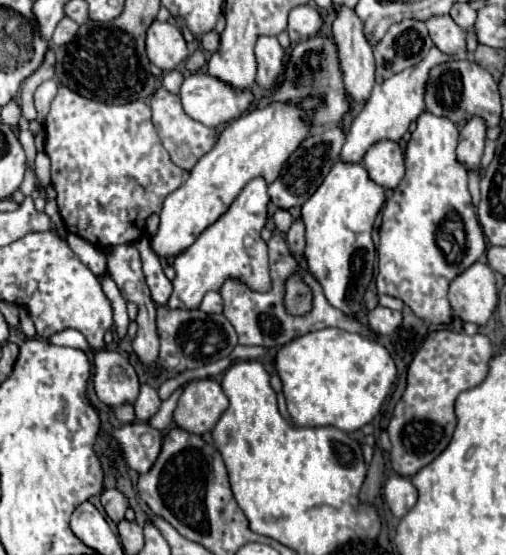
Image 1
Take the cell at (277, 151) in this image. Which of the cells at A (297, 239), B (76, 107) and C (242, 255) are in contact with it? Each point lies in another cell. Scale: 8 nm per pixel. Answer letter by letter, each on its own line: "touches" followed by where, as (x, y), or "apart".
A: apart
B: touches (171, 192)
C: touches (223, 212)

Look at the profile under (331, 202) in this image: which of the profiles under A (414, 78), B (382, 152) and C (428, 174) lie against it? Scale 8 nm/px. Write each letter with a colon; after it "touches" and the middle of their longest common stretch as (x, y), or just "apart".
A: touches (349, 161)
B: touches (372, 179)
C: touches (376, 260)

